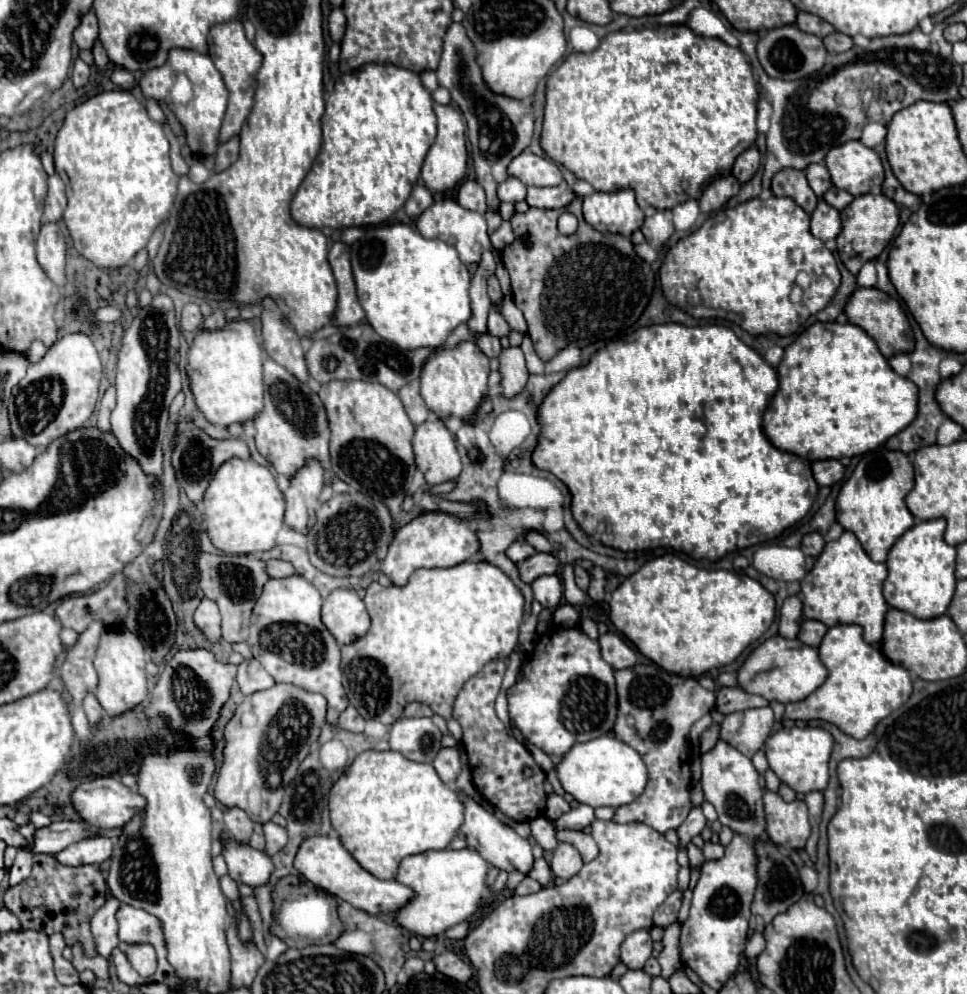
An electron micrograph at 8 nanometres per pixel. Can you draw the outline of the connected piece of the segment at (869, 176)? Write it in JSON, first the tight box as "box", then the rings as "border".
{"box":[825,140,883,196],"border":[[[851,140],[829,150],[825,166],[831,174],[833,186],[853,196],[881,190],[883,184],[881,160],[871,148],[863,146],[859,140]]]}

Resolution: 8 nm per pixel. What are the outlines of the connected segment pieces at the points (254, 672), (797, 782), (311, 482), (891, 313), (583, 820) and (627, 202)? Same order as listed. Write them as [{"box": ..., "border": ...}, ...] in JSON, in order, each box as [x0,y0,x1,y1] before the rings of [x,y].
[{"box":[237,658,275,696],"border":[[[245,658],[237,666],[237,684],[239,684],[241,692],[247,696],[247,694],[253,694],[253,692],[271,688],[275,682],[269,676],[269,672],[255,658]]]},{"box":[763,728,833,794],"border":[[[779,728],[769,734],[763,744],[765,756],[769,760],[769,768],[779,776],[783,784],[793,788],[795,792],[807,794],[813,790],[825,790],[829,782],[829,754],[833,748],[833,738],[829,732],[821,728]]]},{"box":[285,458,325,534],"border":[[[309,458],[293,476],[285,480],[285,524],[297,532],[305,534],[315,524],[315,508],[319,506],[319,492],[325,482],[323,474],[325,470],[321,462],[317,462],[317,458]]]},{"box":[845,286,913,358],"border":[[[859,286],[849,296],[849,300],[845,304],[845,316],[851,324],[863,328],[875,340],[877,348],[881,350],[881,354],[885,358],[891,358],[893,354],[899,354],[899,352],[911,352],[913,350],[913,332],[911,332],[911,324],[909,324],[905,312],[901,310],[897,300],[893,300],[891,296],[887,296],[885,292],[881,292],[877,288]]]},{"box":[551,804,595,830],"border":[[[579,804],[577,808],[571,808],[567,814],[559,816],[557,820],[551,820],[551,824],[555,826],[555,830],[583,830],[591,826],[593,820],[595,820],[593,808]]]},{"box":[583,188,643,236],"border":[[[631,188],[615,190],[615,192],[593,192],[583,198],[583,216],[585,220],[599,232],[615,232],[623,236],[631,236],[643,222],[643,210],[635,202],[635,192]]]}]

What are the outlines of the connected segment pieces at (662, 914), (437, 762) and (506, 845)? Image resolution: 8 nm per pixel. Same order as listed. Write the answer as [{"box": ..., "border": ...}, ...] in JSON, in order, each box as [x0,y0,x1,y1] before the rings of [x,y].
[{"box":[653,890,681,928],"border":[[[675,890],[673,894],[669,894],[669,898],[655,910],[653,914],[653,926],[659,926],[659,928],[667,928],[671,922],[675,922],[677,918],[677,912],[681,908],[681,892]]]},{"box":[433,748,461,784],"border":[[[441,748],[437,752],[437,758],[433,760],[433,768],[437,770],[439,778],[445,784],[453,784],[461,772],[461,762],[459,762],[459,752],[457,748]]]},{"box":[461,792,533,874],"border":[[[461,792],[461,802],[465,806],[465,820],[461,824],[461,834],[467,842],[467,846],[471,850],[477,850],[485,862],[489,862],[489,866],[507,870],[507,872],[523,872],[527,874],[533,866],[533,854],[531,854],[531,844],[527,840],[523,840],[519,834],[515,834],[515,830],[511,830],[507,824],[503,824],[495,812],[491,812],[485,804],[475,802],[471,796],[465,796]]]}]

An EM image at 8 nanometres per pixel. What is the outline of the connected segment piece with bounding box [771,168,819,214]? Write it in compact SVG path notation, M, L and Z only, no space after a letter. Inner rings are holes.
M785 168L779 170L773 176L771 182L771 190L775 196L787 196L793 198L793 202L797 202L807 214L811 214L819 202L819 198L815 196L815 192L809 188L807 178L801 170L793 170L793 168Z

